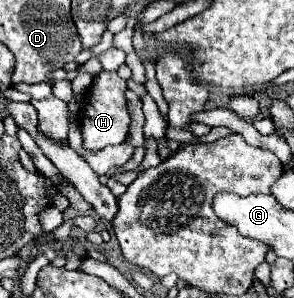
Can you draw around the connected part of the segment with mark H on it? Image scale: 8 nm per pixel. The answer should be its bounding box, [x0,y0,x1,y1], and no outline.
[83,71,131,151]

